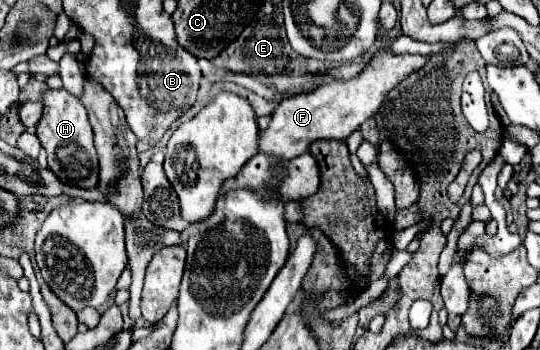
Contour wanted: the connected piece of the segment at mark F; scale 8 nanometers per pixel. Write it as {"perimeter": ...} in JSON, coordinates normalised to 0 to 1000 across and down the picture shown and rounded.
{"perimeter":[[[698,146],[657,226],[620,231],[617,243],[598,243],[580,266],[524,283],[509,306],[498,363],[480,386],[480,437],[535,460],[557,437],[569,437],[576,409],[587,397],[643,397],[669,363],[669,351],[698,323],[713,266],[720,266],[735,231],[746,231],[761,203],[783,191],[787,180],[791,169],[783,157],[724,157]]]}

